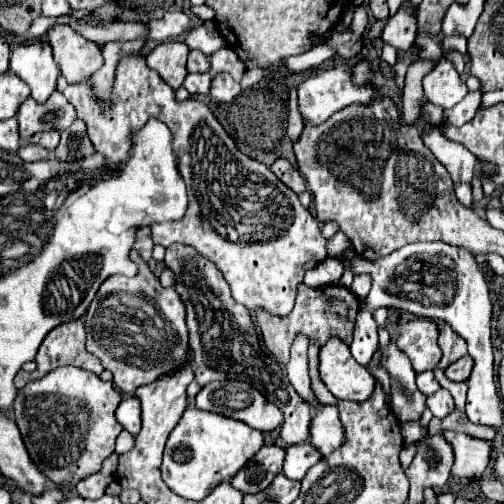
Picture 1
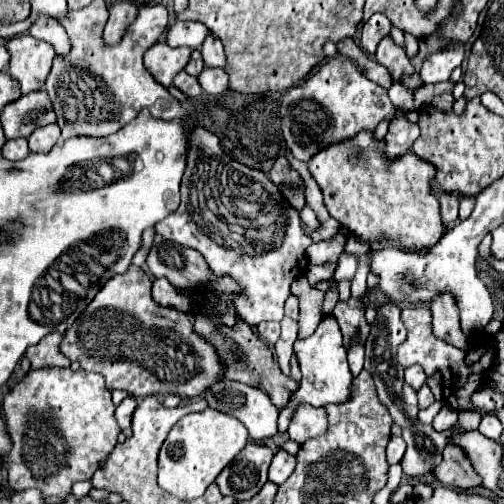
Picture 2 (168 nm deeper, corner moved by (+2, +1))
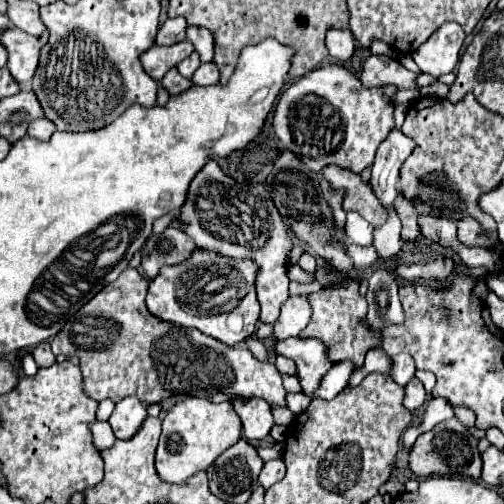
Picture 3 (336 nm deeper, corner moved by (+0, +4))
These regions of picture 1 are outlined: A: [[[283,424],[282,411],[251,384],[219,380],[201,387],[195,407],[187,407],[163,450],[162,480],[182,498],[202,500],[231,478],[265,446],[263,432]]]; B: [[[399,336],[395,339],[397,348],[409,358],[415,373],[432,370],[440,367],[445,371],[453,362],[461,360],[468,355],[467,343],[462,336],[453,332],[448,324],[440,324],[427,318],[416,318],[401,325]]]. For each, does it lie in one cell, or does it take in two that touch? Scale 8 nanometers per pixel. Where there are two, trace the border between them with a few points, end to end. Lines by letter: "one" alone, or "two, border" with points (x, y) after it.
A: two, border (194, 407), (234, 417), (262, 432)
B: two, border (438, 325), (437, 344), (441, 352), (438, 366)

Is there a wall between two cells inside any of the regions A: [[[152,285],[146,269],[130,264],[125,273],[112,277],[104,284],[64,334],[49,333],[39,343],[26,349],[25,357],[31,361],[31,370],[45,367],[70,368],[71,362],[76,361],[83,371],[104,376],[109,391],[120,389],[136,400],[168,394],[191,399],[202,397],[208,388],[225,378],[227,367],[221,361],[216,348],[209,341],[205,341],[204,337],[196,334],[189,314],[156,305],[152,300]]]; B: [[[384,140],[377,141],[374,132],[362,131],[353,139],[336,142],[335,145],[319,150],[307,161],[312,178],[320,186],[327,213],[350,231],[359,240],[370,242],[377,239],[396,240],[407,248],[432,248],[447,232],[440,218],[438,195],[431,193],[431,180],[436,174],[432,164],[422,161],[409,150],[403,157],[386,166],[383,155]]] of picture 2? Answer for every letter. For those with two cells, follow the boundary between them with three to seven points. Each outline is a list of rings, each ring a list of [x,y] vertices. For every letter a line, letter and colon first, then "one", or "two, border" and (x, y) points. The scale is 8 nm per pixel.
A: two, border (63, 334), (59, 343), (59, 350), (71, 361)
B: one

